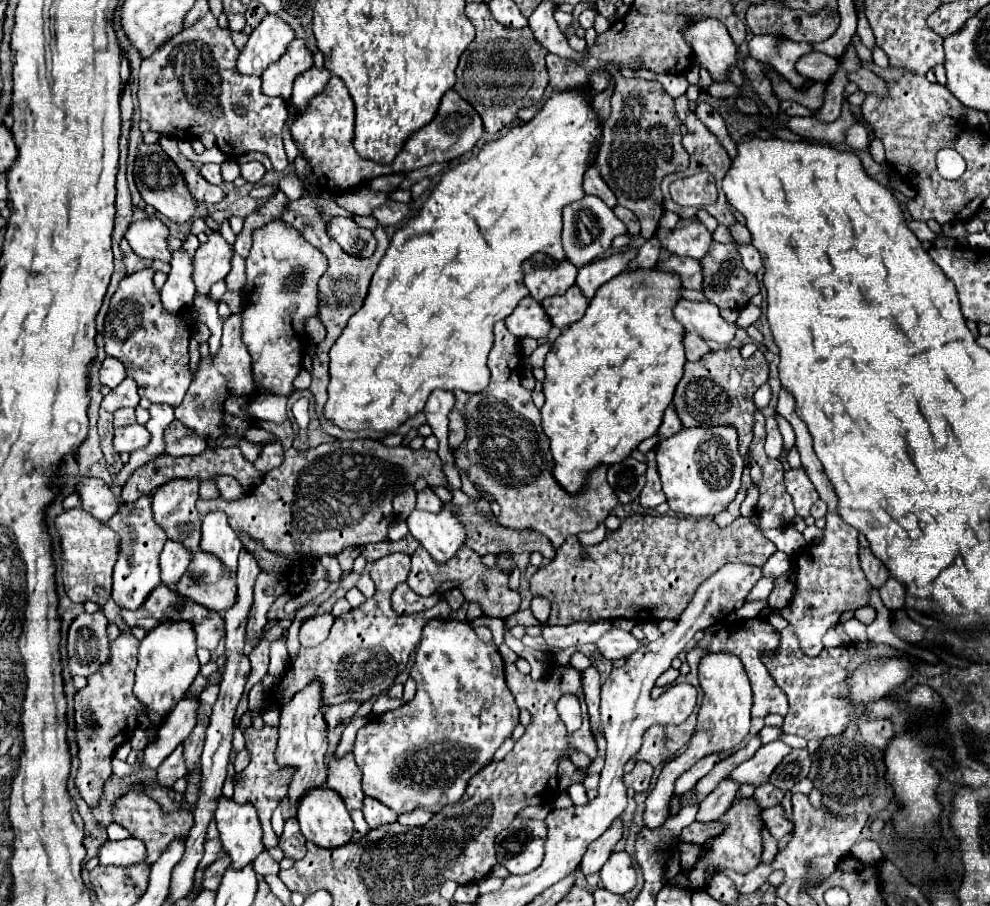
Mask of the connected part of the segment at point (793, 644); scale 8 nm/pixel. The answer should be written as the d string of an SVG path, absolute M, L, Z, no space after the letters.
M784 628L780 632L780 646L778 646L778 654L776 656L764 656L764 664L768 666L770 674L774 676L776 684L786 692L790 708L788 714L784 716L784 726L782 730L786 734L796 734L802 736L806 740L814 740L814 738L826 738L826 736L836 736L842 734L844 728L858 716L864 714L868 710L870 716L880 716L880 718L888 718L894 724L896 732L902 732L908 726L908 712L906 706L900 702L894 702L890 698L882 698L878 702L870 702L864 708L854 708L848 700L848 692L846 692L846 676L852 674L852 670L858 668L858 664L864 664L868 660L880 658L880 656L896 656L896 650L884 644L870 644L870 642L850 642L838 648L824 648L820 656L816 658L808 658L806 654L802 654L798 638L794 636L792 628Z

